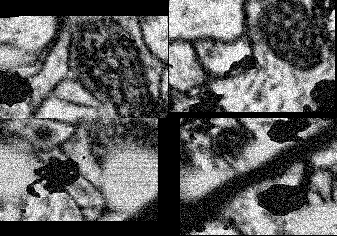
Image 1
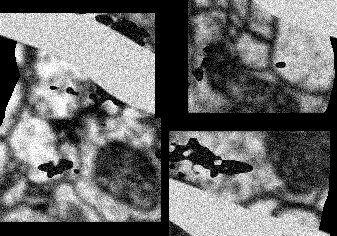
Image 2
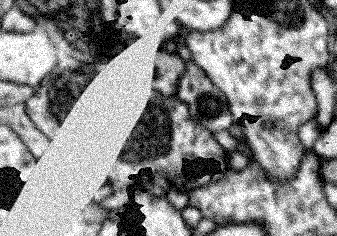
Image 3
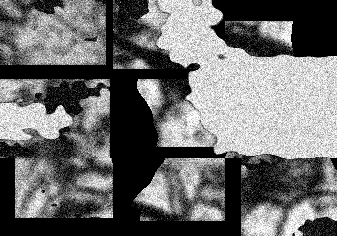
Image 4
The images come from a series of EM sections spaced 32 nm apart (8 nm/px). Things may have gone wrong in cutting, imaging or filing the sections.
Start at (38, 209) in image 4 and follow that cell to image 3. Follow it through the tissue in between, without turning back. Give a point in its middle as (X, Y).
(17, 21)

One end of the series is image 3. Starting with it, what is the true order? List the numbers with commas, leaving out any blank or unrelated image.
3, 1, 2, 4

